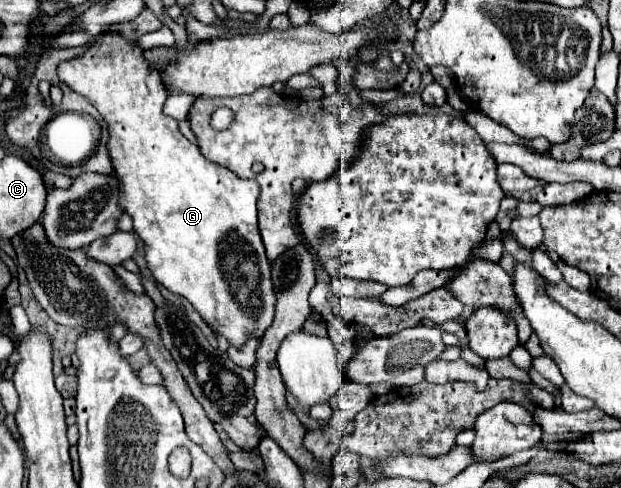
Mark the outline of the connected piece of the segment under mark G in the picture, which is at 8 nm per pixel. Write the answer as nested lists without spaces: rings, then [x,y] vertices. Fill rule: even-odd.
[[[104,35],[100,41],[92,43],[92,47],[78,59],[72,59],[72,61],[64,61],[60,63],[58,67],[58,77],[70,87],[74,89],[76,93],[84,95],[98,111],[100,115],[106,119],[108,123],[108,129],[110,129],[110,141],[108,141],[108,151],[110,151],[110,157],[112,157],[112,163],[114,163],[114,173],[118,173],[118,179],[120,179],[120,187],[122,187],[122,209],[132,215],[134,219],[134,231],[138,233],[138,237],[142,237],[144,241],[144,247],[146,247],[146,261],[148,261],[148,269],[152,271],[154,279],[164,285],[168,291],[174,291],[178,295],[184,295],[192,305],[194,309],[202,315],[202,319],[206,323],[210,323],[212,327],[216,327],[232,345],[236,347],[242,347],[244,341],[246,341],[246,333],[248,331],[256,331],[258,335],[264,335],[264,331],[270,327],[272,323],[272,317],[274,317],[274,303],[276,303],[276,297],[274,297],[274,291],[272,291],[272,281],[270,281],[270,261],[264,253],[264,245],[262,245],[262,239],[260,239],[260,233],[258,233],[258,211],[256,211],[256,201],[258,201],[258,183],[256,181],[248,181],[248,179],[240,179],[240,177],[234,177],[232,171],[220,167],[220,165],[214,165],[212,161],[206,161],[206,157],[202,157],[202,153],[198,151],[198,147],[194,143],[190,143],[178,129],[178,123],[164,115],[162,113],[162,107],[164,107],[164,101],[168,97],[168,89],[166,85],[162,83],[160,79],[160,73],[156,69],[150,69],[150,65],[146,63],[146,59],[142,57],[142,49],[136,47],[132,41],[126,41],[118,35]]]

